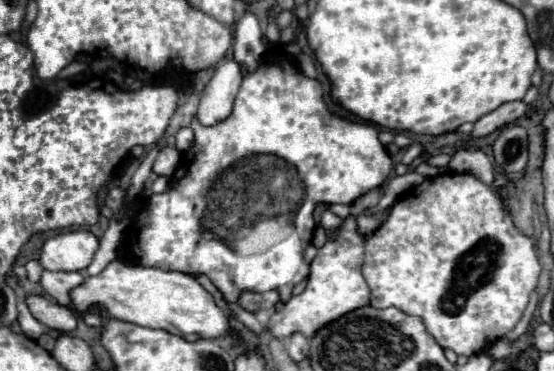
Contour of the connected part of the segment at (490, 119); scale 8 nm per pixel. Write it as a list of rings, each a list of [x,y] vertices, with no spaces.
[[[510,101],[510,103],[504,103],[500,105],[498,109],[494,109],[492,113],[484,115],[482,119],[476,121],[474,125],[474,131],[472,131],[472,139],[478,139],[478,137],[486,137],[514,121],[518,121],[524,113],[526,113],[526,103],[524,101]]]

